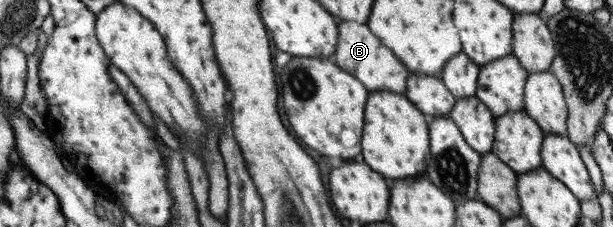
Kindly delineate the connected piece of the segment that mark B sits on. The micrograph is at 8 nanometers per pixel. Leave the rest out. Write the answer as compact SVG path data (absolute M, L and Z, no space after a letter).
M337 21L338 38L331 55L333 63L339 69L353 74L368 93L373 91L389 91L389 93L404 94L406 89L406 67L397 59L393 52L383 45L366 25L357 25L355 21Z

